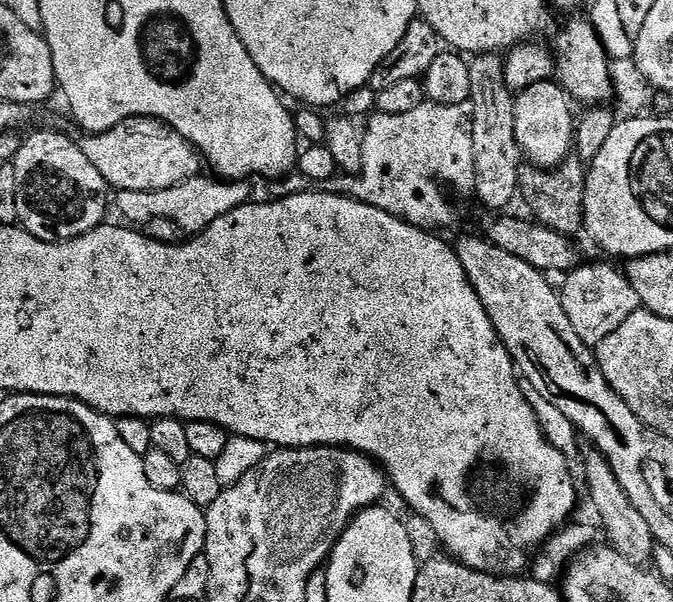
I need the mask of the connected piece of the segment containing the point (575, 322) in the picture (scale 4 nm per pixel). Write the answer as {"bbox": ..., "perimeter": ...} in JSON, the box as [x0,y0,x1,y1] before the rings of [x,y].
{"bbox":[558,263,642,346],"perimeter":[[[581,263],[563,277],[564,289],[558,295],[562,302],[562,310],[566,310],[566,318],[570,318],[570,326],[574,326],[574,334],[582,338],[589,346],[601,344],[607,336],[614,334],[630,314],[641,311],[642,305],[634,286],[630,286],[627,275],[608,264]]]}

